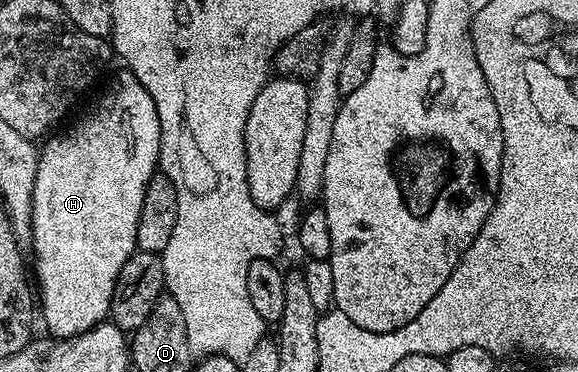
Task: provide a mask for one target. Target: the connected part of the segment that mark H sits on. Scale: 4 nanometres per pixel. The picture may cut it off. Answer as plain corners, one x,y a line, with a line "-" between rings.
123,73
118,79
118,84
102,99
95,115
82,119
71,131
63,135
54,133
41,144
38,153
38,168
36,169
36,185
32,193
32,244
34,243
34,271
38,274
36,291
40,296
40,319
46,322
46,327
51,336
56,339
65,339
71,335
80,335
91,331
110,314
110,302
116,285
116,277
120,277
120,269
124,269
124,261
134,254
138,242
136,241
136,225
140,221
140,205
144,205
144,189
148,181
159,170
158,154
160,153
160,117
156,109
156,101
138,83
138,78
129,73

